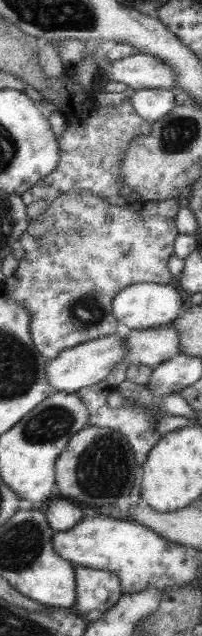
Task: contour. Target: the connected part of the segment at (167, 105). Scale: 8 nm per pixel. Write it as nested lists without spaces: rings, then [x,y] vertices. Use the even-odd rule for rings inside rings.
[[[142,89],[129,98],[139,118],[155,124],[176,106],[175,96],[171,89]]]

